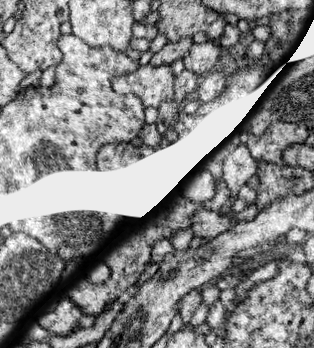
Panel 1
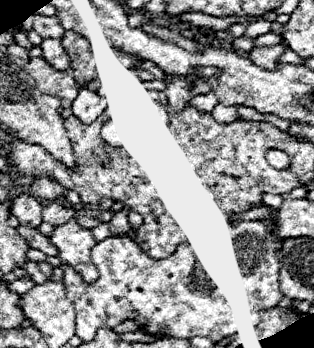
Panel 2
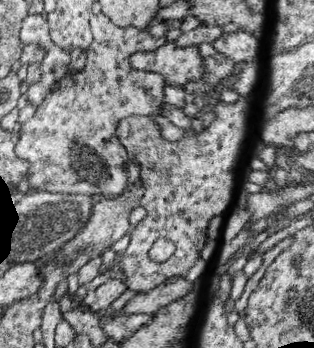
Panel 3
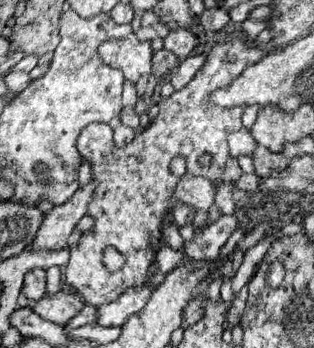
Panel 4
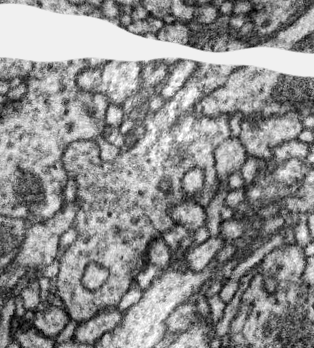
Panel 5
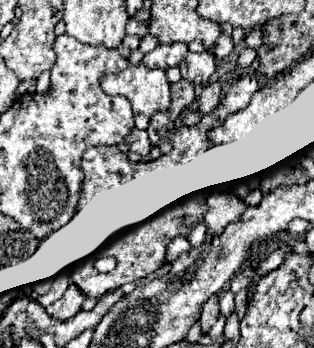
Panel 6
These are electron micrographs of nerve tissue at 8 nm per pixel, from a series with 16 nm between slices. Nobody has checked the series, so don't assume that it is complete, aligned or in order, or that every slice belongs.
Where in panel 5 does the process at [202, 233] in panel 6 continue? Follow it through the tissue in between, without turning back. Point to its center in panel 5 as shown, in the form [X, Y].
[173, 239]

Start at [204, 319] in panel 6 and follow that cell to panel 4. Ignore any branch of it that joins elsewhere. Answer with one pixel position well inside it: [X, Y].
[194, 310]

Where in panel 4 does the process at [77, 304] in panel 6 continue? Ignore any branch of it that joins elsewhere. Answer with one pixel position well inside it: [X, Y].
[59, 308]

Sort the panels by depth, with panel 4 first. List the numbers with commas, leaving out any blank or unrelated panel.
4, 5, 3, 2, 1, 6

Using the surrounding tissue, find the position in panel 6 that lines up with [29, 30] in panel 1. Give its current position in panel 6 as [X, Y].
[25, 35]

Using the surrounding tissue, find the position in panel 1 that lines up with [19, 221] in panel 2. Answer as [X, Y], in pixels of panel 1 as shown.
[196, 45]

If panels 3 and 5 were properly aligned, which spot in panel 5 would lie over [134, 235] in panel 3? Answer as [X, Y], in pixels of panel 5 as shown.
[64, 260]

